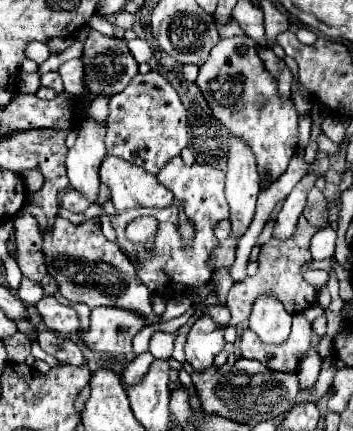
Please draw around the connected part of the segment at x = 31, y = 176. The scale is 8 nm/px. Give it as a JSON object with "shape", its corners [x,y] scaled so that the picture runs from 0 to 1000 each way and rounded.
{"shape":[[[74,394],[59,408],[68,418],[76,443],[96,445],[96,441],[113,441],[113,436],[119,436],[125,413],[119,413],[113,399],[102,399],[102,394]]]}

